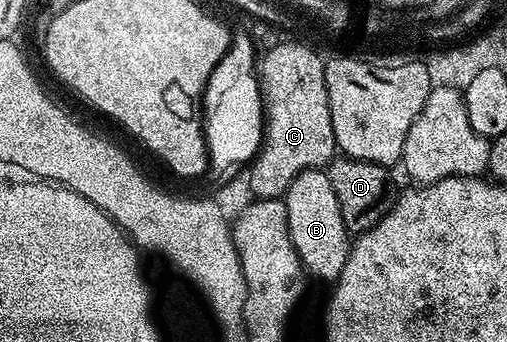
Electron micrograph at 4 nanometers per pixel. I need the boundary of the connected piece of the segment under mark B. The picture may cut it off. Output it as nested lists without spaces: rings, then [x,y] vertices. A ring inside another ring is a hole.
[[[310,168],[297,174],[297,178],[293,178],[287,188],[285,203],[291,244],[304,269],[319,280],[338,280],[343,274],[347,255],[351,252],[352,241],[345,226],[345,218],[341,218],[341,202],[337,202],[333,182],[326,171],[323,168]]]

